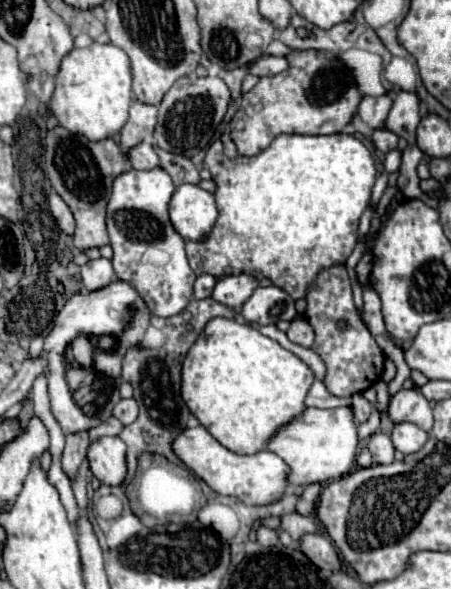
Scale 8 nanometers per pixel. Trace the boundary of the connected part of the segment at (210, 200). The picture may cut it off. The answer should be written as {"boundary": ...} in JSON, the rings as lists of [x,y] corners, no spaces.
{"boundary":[[[182,184],[170,200],[170,222],[184,240],[204,240],[218,218],[214,196],[200,186]]]}

